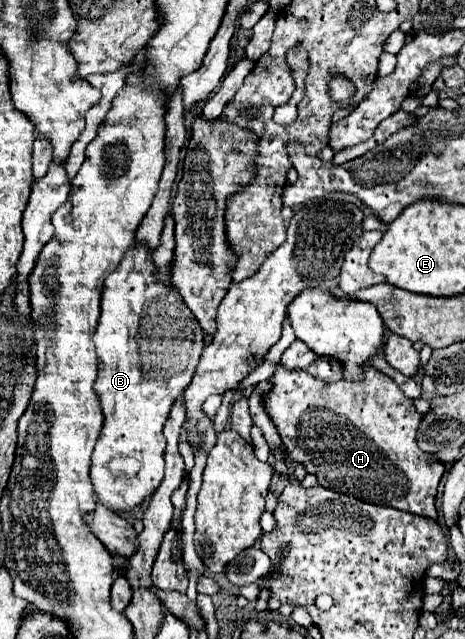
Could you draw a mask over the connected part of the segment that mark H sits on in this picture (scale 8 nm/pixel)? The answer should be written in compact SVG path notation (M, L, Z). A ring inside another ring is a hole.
M278 362L270 376L272 388L264 394L262 404L270 420L280 418L272 422L282 436L288 456L314 474L320 486L348 494L344 484L384 484L380 496L376 492L368 496L370 504L392 506L436 520L434 498L444 464L416 446L416 430L422 416L396 382L374 366L364 364L364 378L370 380L328 384L316 380L306 370L288 370Z

